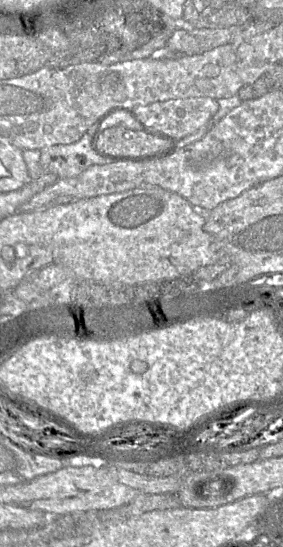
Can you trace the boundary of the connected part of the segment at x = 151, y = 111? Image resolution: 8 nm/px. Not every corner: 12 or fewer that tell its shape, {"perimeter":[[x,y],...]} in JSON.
{"perimeter":[[210,97],[129,109],[146,128],[178,144],[211,124]]}

